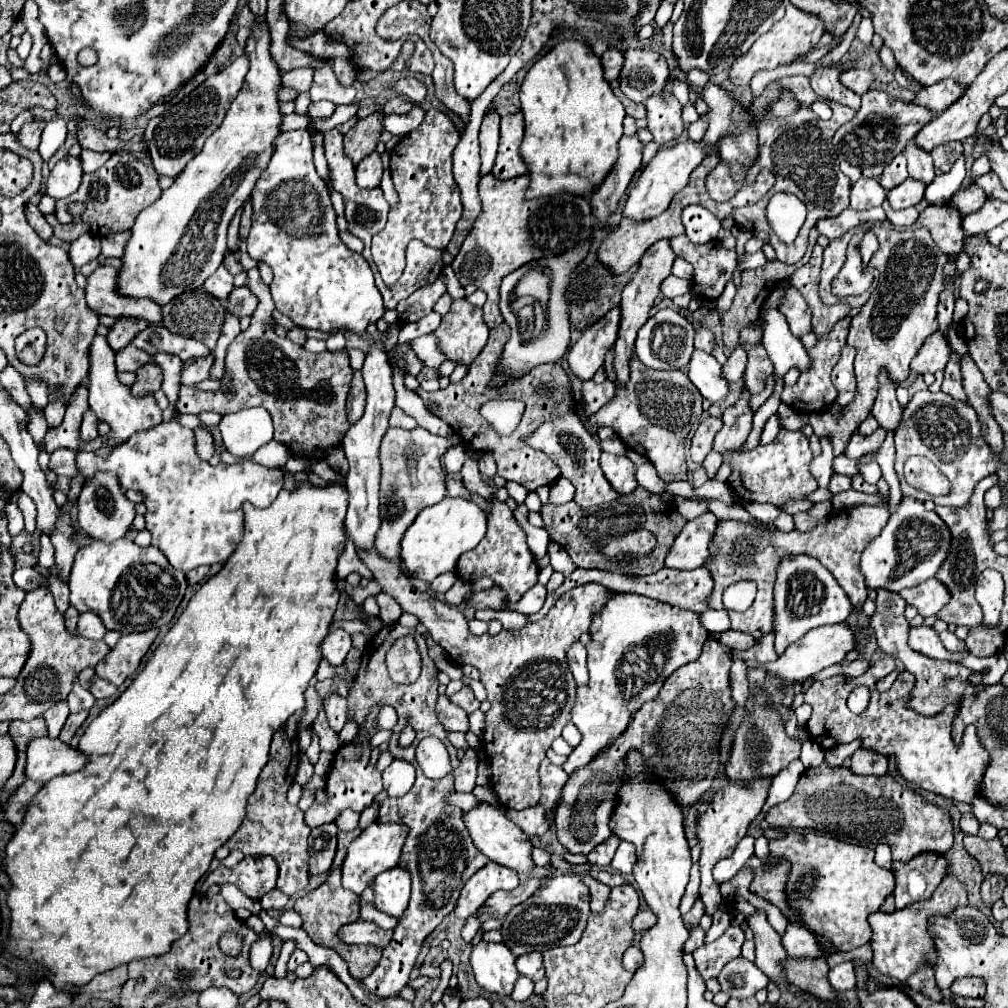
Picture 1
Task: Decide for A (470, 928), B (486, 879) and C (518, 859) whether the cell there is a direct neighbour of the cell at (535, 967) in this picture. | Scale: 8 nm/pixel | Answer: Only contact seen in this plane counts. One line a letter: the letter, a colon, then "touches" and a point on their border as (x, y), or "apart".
A: apart
B: apart
C: apart

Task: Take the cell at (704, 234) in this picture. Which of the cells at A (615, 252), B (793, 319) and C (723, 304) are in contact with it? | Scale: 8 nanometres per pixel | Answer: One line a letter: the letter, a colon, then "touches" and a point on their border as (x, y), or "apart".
A: touches (704, 208)
B: apart
C: apart

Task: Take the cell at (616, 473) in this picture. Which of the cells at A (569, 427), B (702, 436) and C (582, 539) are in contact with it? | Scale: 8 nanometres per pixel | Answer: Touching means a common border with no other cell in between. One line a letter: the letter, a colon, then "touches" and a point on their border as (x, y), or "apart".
A: touches (606, 478)
B: apart
C: touches (629, 494)

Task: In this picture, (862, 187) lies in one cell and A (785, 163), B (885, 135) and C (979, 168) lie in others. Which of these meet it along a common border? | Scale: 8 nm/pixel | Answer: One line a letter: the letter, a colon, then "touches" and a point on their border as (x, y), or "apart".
A: touches (849, 195)
B: touches (865, 177)
C: apart

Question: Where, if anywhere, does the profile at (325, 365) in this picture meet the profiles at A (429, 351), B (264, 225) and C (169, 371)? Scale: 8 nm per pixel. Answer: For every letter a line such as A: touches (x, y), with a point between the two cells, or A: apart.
A: apart
B: touches (272, 297)
C: touches (177, 396)

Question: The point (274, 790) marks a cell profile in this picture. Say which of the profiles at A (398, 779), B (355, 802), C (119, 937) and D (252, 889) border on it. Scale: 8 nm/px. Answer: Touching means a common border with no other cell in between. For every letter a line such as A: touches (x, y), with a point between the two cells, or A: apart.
A: apart
B: touches (304, 821)
C: touches (259, 774)
D: touches (273, 861)

